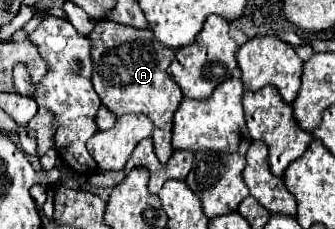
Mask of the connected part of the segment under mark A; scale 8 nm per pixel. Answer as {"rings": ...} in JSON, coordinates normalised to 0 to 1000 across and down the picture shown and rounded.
{"rings":[[[293,87],[269,157],[281,262],[281,393],[293,402],[299,437],[352,507],[424,489],[460,533],[460,664],[472,699],[496,716],[519,655],[507,620],[513,515],[543,445],[543,393],[501,323],[501,288],[525,245],[519,218],[478,201],[478,183],[442,131],[412,131],[328,87]]]}

